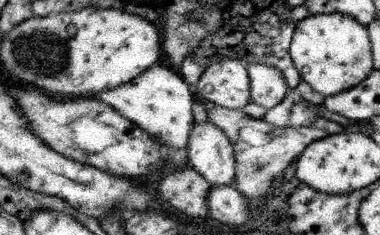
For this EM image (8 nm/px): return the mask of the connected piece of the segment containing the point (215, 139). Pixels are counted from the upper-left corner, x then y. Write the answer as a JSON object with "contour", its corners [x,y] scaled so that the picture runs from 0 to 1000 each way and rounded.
{"contour":[[[553,511],[513,532],[495,609],[495,685],[555,791],[616,787],[621,689],[611,613]]]}

